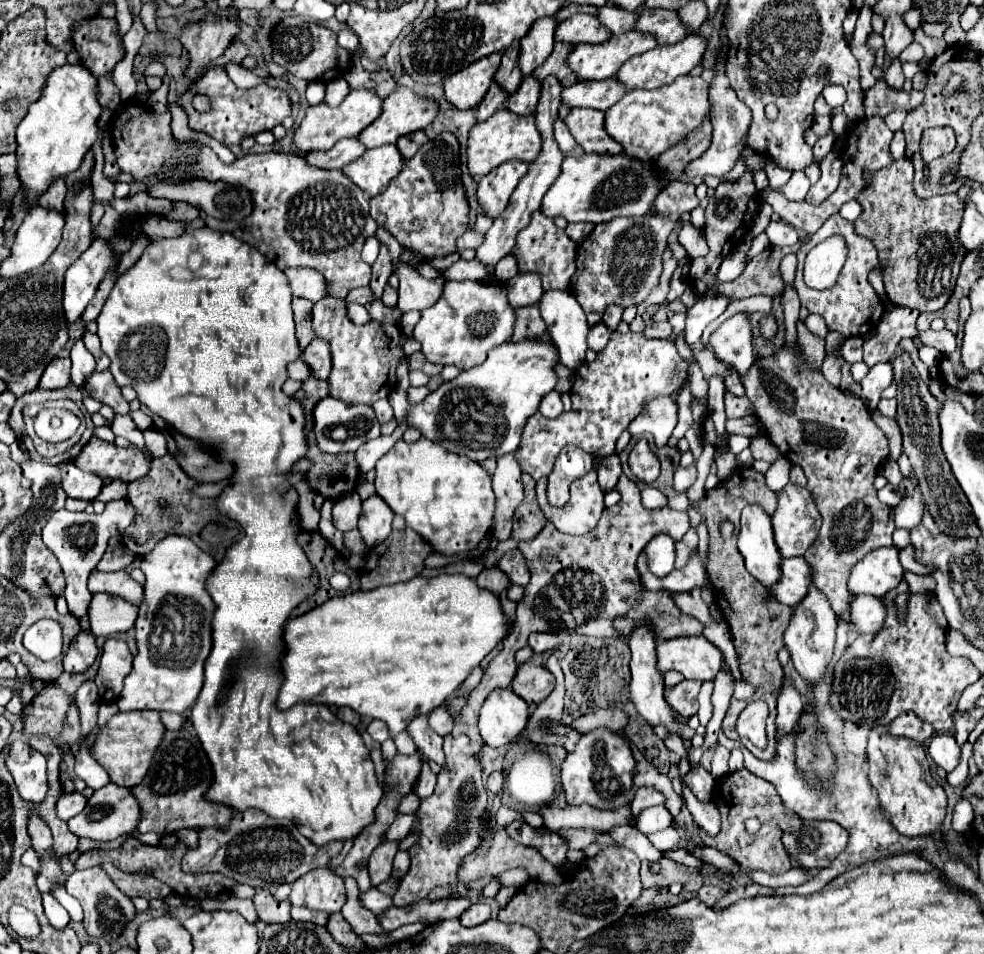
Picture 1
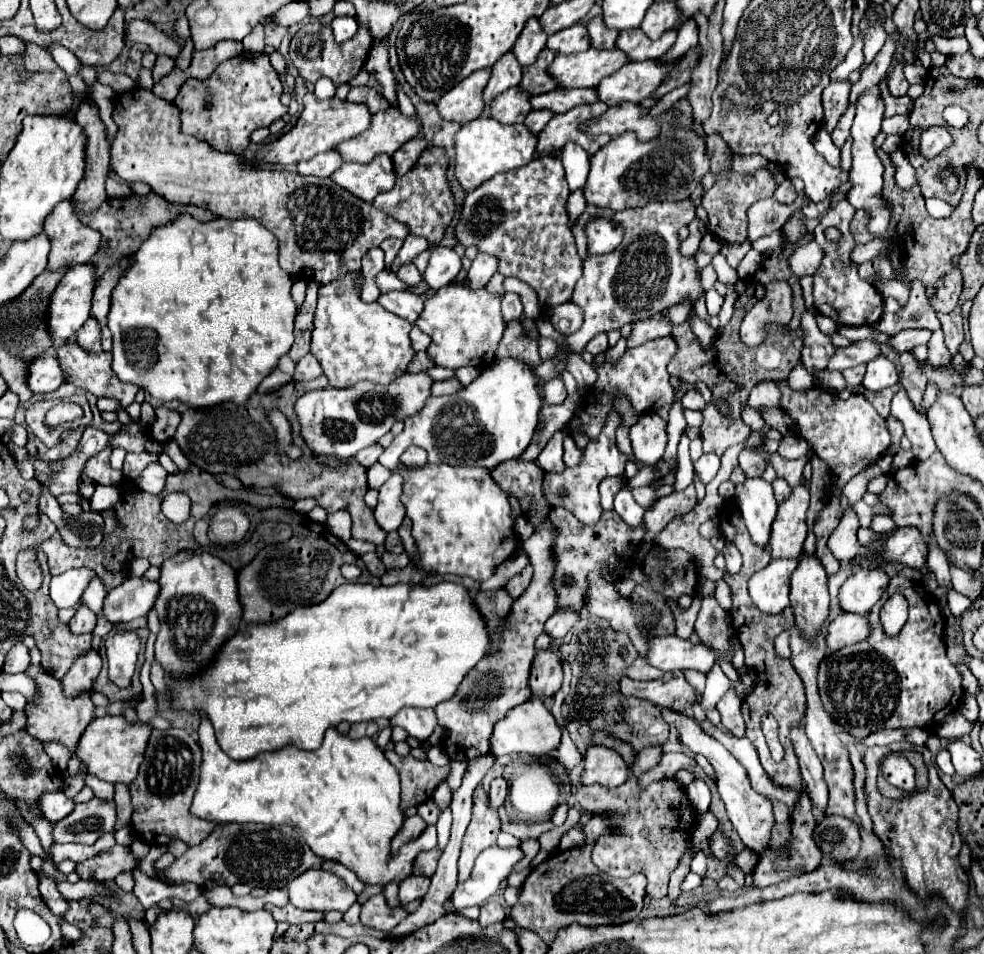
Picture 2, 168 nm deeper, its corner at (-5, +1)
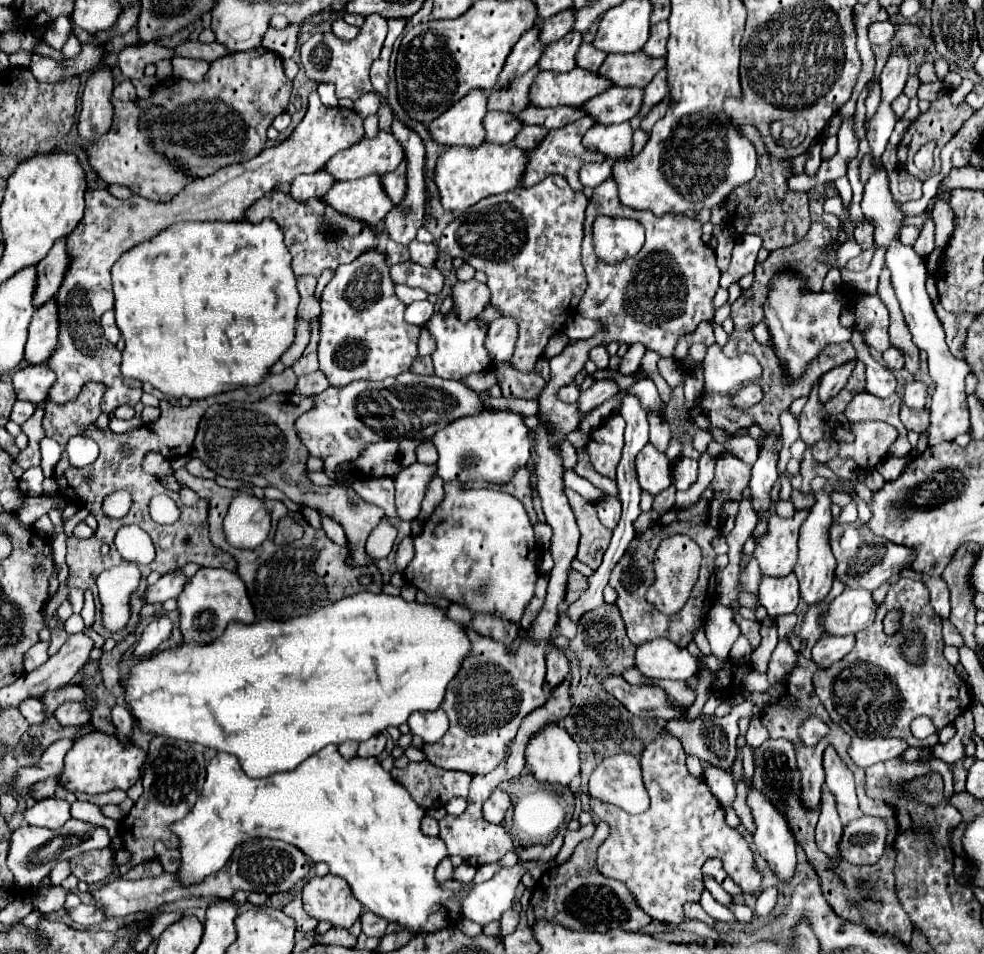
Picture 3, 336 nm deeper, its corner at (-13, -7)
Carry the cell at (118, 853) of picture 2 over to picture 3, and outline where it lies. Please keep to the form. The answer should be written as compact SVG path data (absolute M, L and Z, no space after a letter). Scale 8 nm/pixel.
M103 848L73 856L71 872L87 884L99 884L113 874L113 852L109 848Z

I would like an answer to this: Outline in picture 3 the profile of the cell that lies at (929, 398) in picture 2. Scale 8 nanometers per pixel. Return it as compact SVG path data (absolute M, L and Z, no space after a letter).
M905 404L901 406L901 422L907 430L913 430L917 434L923 434L929 428L929 410L911 410Z

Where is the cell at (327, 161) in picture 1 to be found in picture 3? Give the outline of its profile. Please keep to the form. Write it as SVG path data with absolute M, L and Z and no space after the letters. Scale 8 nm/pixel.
M323 168L315 174L301 174L291 182L291 196L297 200L307 200L311 196L325 196L325 192L335 184L335 178Z

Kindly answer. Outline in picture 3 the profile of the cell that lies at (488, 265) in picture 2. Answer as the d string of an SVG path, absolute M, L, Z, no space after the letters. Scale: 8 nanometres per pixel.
M477 280L457 282L453 286L453 300L455 300L453 310L457 312L457 316L461 316L461 320L471 320L485 310L485 306L491 300L491 292L487 284Z

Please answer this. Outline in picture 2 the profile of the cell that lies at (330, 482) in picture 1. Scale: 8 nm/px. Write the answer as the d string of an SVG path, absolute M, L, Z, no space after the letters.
M325 376L311 382L289 382L283 388L277 388L267 394L255 392L243 406L215 404L213 408L185 408L183 404L177 402L177 410L181 412L181 424L177 428L175 440L185 452L185 456L201 470L213 474L237 476L243 484L253 488L275 486L279 494L291 500L313 498L327 512L347 510L353 518L352 538L381 544L387 534L377 524L377 520L373 520L373 510L369 510L363 502L363 496L367 492L367 476L361 464L349 462L333 470L333 468L321 468L317 460L305 460L305 456L301 456L299 460L289 460L285 454L277 452L275 432L267 420L269 412L275 408L281 410L287 416L287 420L293 424L293 428L297 428L297 418L293 412L297 394L323 388L325 384L327 384Z

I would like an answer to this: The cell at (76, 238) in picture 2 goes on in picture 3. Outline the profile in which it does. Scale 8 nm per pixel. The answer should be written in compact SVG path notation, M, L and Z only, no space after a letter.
M59 238L57 244L53 244L51 252L45 256L45 260L37 264L39 280L33 296L33 304L37 308L55 296L61 282L65 280L65 270L69 268L69 260L71 260L71 254L67 250L67 240Z

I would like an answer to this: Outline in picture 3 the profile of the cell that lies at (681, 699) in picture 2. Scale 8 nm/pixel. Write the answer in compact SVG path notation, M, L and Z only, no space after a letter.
M611 676L603 682L603 688L635 716L649 716L659 720L673 720L681 716L681 710L659 686L633 686L623 676Z

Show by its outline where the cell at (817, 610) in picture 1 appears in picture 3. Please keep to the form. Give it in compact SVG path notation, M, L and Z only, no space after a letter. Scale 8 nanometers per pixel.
M823 490L823 492L815 494L817 502L811 508L811 514L807 516L807 520L803 522L801 534L799 534L799 560L797 560L797 566L793 572L799 578L799 592L801 592L801 598L805 600L805 604L817 604L817 602L825 600L827 594L831 592L831 584L833 584L833 576L835 576L837 560L829 548L829 528L831 528L829 492L831 490Z

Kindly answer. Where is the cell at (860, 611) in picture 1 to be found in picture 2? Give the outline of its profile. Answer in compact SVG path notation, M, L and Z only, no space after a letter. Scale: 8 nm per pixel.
M839 614L827 628L827 636L825 642L829 646L829 650L839 650L843 646L855 644L859 640L865 640L869 636L869 622L867 622L867 614L857 616L857 614Z

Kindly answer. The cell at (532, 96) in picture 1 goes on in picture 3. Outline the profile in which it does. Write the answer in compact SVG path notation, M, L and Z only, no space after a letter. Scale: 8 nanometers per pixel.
M487 112L485 116L485 130L487 142L497 142L497 144L507 144L511 142L519 130L523 128L521 120L517 120L515 114L509 112Z

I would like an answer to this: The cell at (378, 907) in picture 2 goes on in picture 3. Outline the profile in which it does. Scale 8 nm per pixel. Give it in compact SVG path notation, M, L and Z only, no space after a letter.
M365 912L365 914L363 914L363 934L365 934L365 936L383 938L387 924L389 924L387 920L383 920L381 916L377 916L377 914L373 914L373 912Z

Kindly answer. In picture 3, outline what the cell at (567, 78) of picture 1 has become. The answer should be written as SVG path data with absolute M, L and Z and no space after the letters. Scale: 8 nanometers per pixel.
M533 66L529 72L525 72L525 76L519 76L517 80L513 80L513 88L509 88L509 92L493 92L493 94L489 94L487 108L489 110L501 110L501 112L519 114L521 110L531 106L529 92L531 92L531 86L533 86L537 76L539 76L539 66Z

